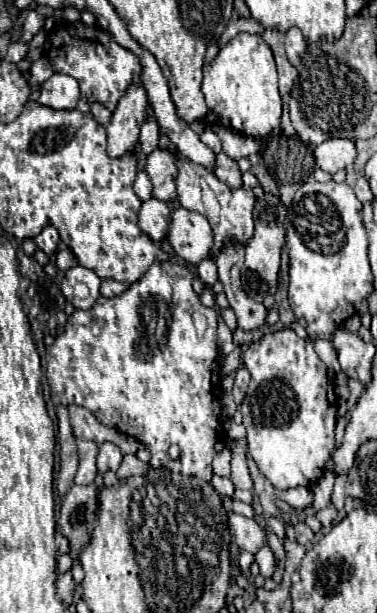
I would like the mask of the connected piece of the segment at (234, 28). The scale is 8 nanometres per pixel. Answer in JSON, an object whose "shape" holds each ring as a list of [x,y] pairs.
{"shape":[[[233,18],[233,20],[229,20],[225,32],[221,34],[219,46],[225,46],[225,42],[229,42],[229,38],[237,36],[239,32],[255,32],[255,34],[261,34],[261,30],[263,30],[263,26],[257,20],[253,20],[253,18]]]}

